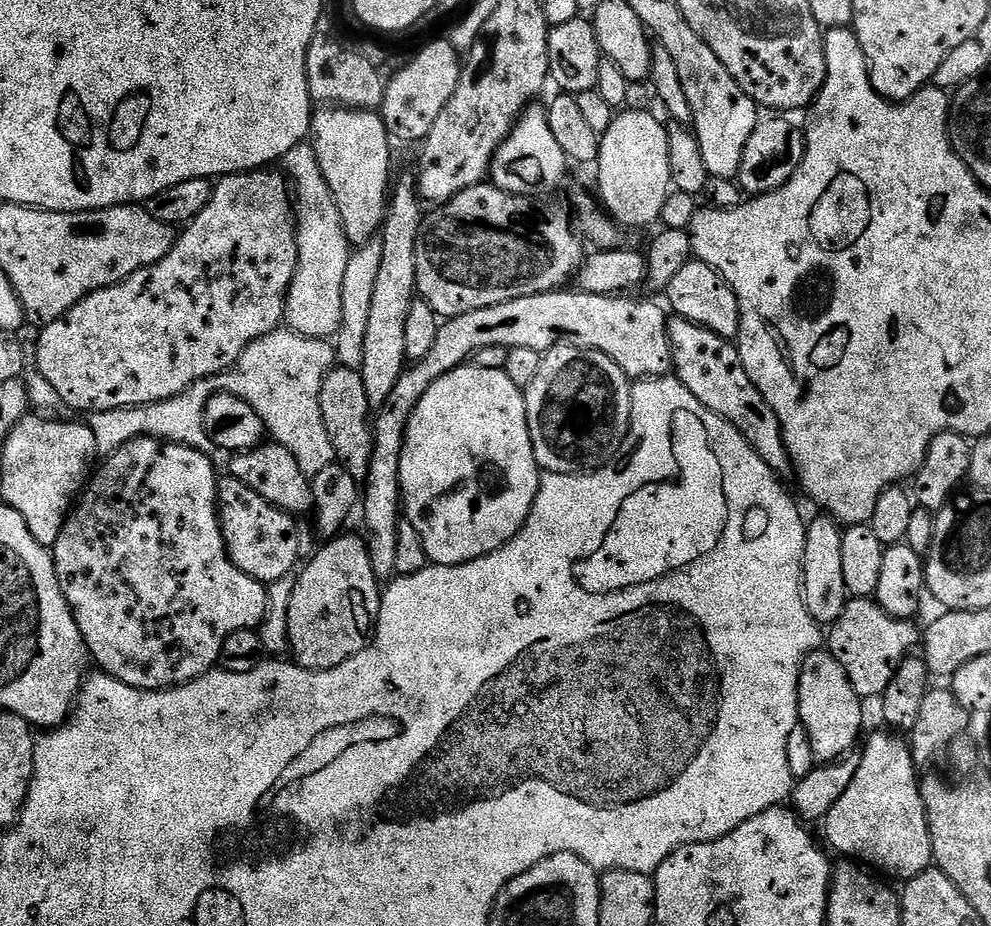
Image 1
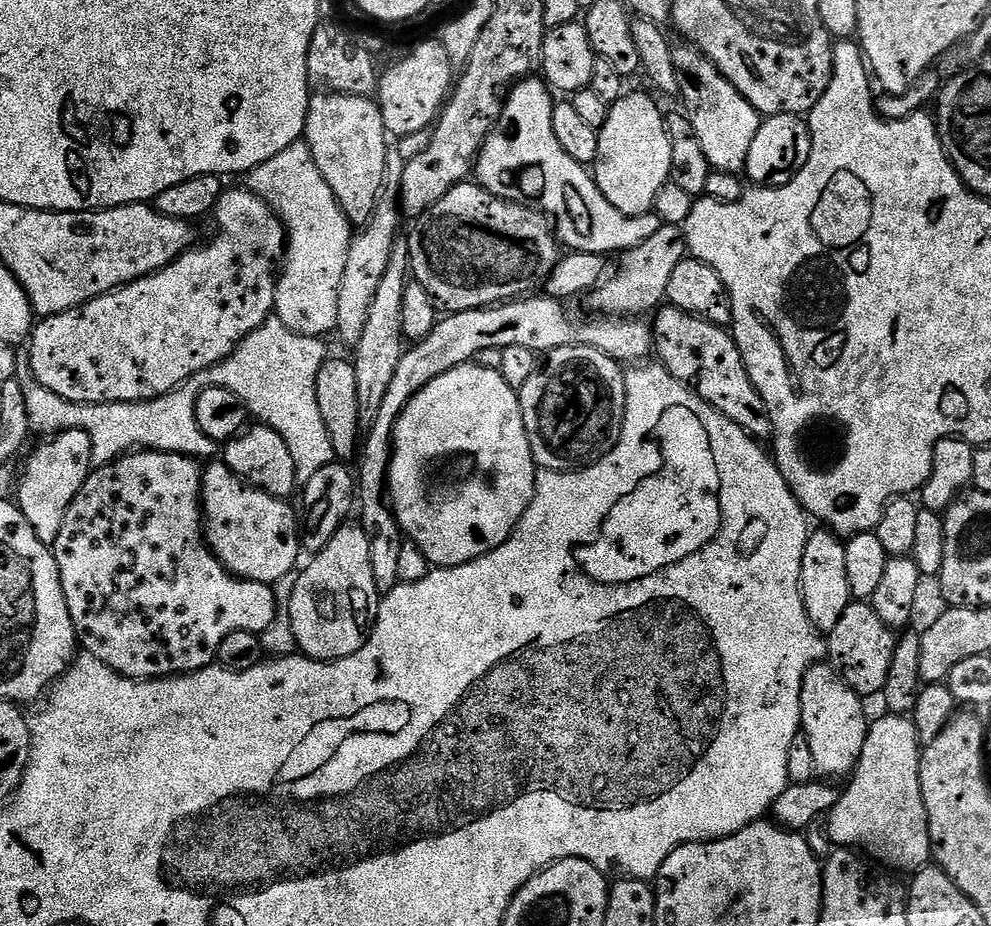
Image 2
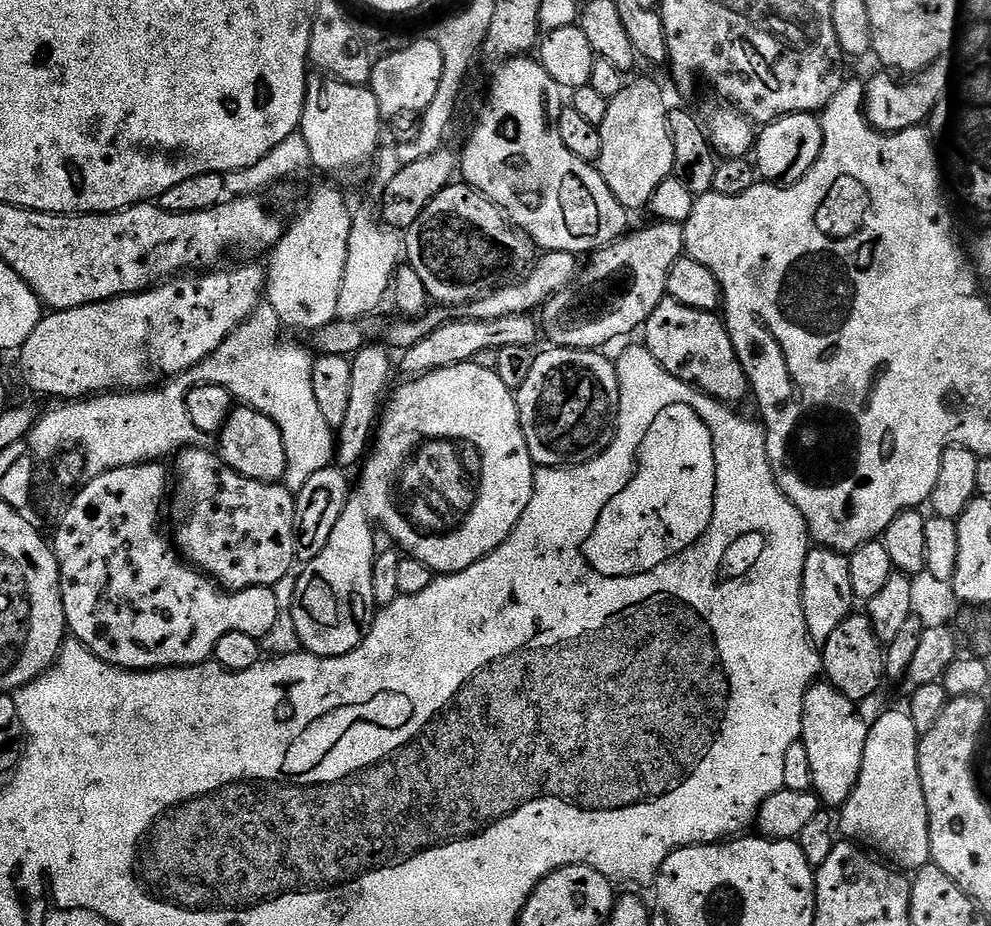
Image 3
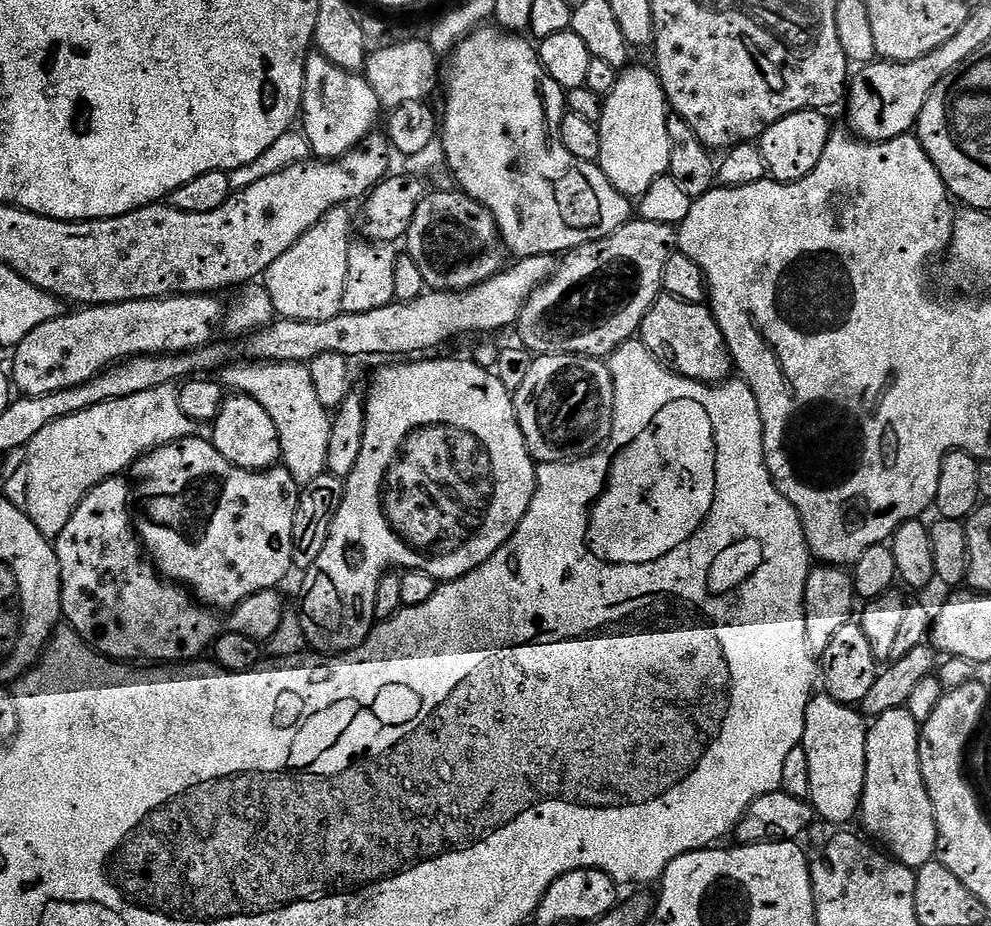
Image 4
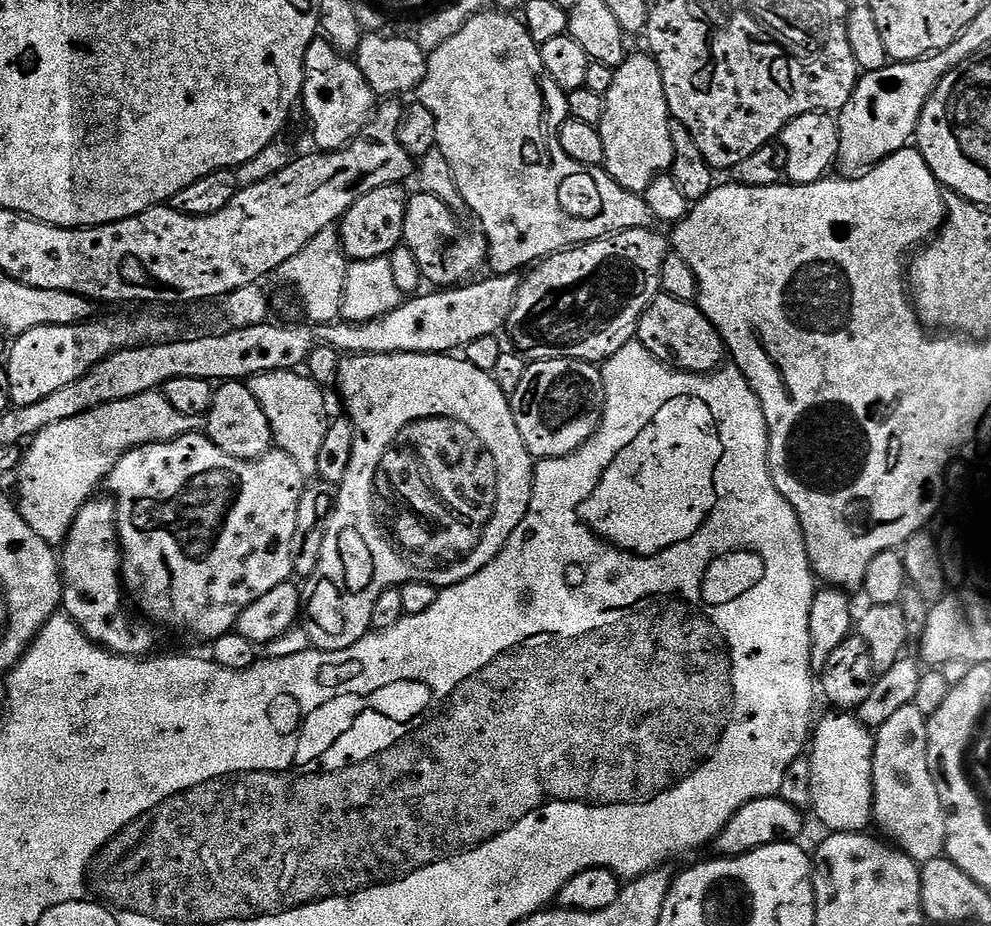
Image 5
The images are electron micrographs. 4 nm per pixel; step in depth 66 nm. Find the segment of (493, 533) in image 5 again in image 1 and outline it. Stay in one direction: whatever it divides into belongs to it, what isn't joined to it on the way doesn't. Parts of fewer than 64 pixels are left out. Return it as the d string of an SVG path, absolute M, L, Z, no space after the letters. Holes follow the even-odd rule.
M461 366L454 369L450 374L438 378L426 390L426 398L418 402L414 414L408 423L408 429L404 435L404 449L402 450L402 470L400 471L400 498L402 501L403 515L418 530L422 538L422 546L426 546L426 554L432 564L441 564L442 566L458 566L466 562L474 562L510 542L518 530L526 522L530 510L534 506L534 498L538 494L538 486L542 469L534 458L534 446L530 438L530 426L526 418L526 402L521 388L514 386L510 378L503 370L499 368L482 368L479 366ZM341 534L329 539L328 544L304 569L299 569L294 598L290 598L290 634L288 647L295 663L304 668L330 670L334 666L342 666L354 654L358 654L367 646L375 629L376 619L380 613L381 585L378 583L374 570L370 566L367 543L359 535Z

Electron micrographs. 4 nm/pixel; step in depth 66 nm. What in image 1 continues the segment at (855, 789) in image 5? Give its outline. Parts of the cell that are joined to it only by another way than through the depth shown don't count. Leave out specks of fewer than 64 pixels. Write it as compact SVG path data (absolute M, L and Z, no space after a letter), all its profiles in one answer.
M827 650L811 652L802 662L798 678L798 710L800 723L804 725L806 734L810 734L810 743L814 745L817 761L836 762L849 755L852 748L861 743L860 731L864 728L865 701L850 686L850 678L846 678L846 670L838 666L838 658L834 658Z

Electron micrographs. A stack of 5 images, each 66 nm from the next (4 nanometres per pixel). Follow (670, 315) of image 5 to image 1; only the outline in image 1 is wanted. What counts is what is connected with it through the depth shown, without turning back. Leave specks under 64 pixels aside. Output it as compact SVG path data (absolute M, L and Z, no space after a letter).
M673 315L668 322L668 345L672 351L672 372L675 379L680 380L682 386L686 386L686 390L690 390L690 394L694 394L694 398L698 398L698 402L702 402L702 406L714 410L714 414L726 418L726 422L735 426L744 435L746 442L750 442L750 446L756 451L758 458L762 458L762 462L766 462L766 466L770 466L770 470L774 470L776 475L781 478L787 477L787 472L789 475L793 471L793 466L784 445L778 414L774 414L774 410L770 410L770 402L766 402L762 398L762 394L758 394L758 386L754 386L754 382L750 382L750 374L746 374L746 366L742 366L739 347L733 341L714 334L714 330L706 330L677 315Z

